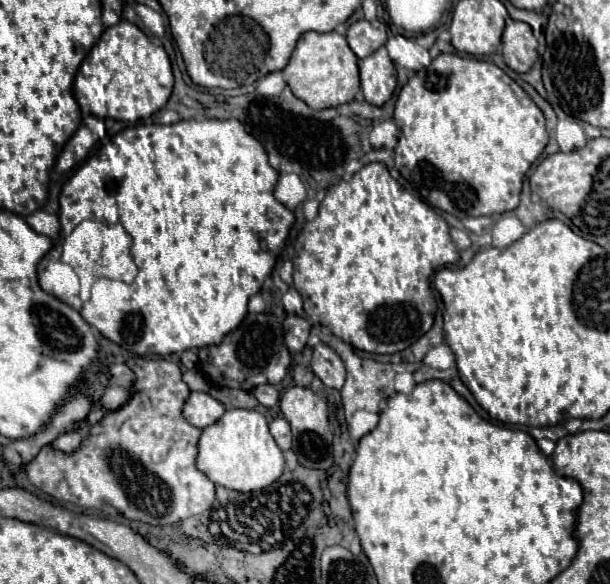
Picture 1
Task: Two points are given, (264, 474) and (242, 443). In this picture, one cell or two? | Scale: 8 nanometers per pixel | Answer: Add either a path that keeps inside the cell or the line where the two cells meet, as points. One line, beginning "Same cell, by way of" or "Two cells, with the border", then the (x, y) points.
Same cell, by way of (249, 460)

